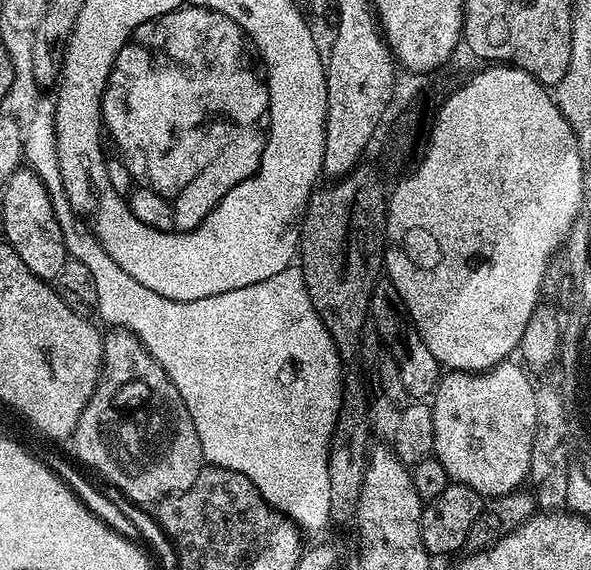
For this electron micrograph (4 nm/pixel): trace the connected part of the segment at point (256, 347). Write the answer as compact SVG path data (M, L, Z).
M37 98L28 116L28 127L26 123L23 132L23 158L52 195L54 217L58 217L62 241L69 256L82 261L82 265L90 269L90 277L94 277L99 318L104 318L109 328L123 328L139 339L151 353L152 360L166 373L180 394L180 402L186 405L190 421L194 421L205 464L250 477L269 507L295 523L301 532L328 527L332 492L328 480L328 446L340 412L342 356L310 301L299 266L282 269L282 273L274 273L274 277L266 277L258 285L229 287L226 293L214 293L214 297L185 303L170 301L170 297L162 297L154 293L154 289L138 285L138 281L134 281L134 277L130 277L130 273L121 269L118 261L102 249L95 233L74 213L70 201L64 196L62 173L58 167L55 102L51 98Z

